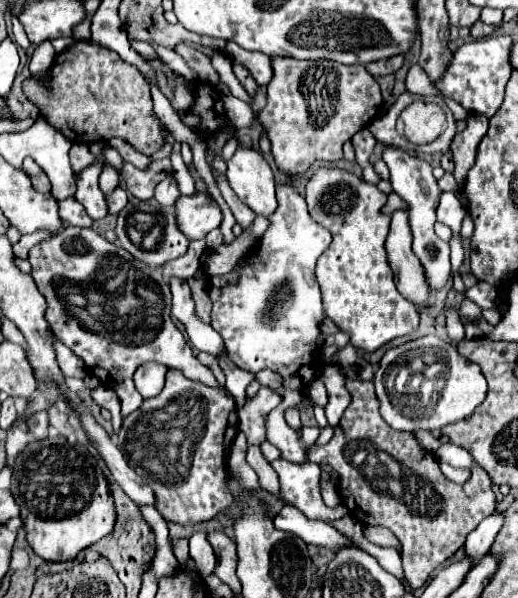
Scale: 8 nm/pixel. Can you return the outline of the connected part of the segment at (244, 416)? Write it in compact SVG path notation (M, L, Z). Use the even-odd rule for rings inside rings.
M261 387L257 395L251 397L249 403L245 403L245 407L237 411L239 429L245 433L249 445L261 445L265 441L265 417L279 403L281 403L281 397L275 391Z

